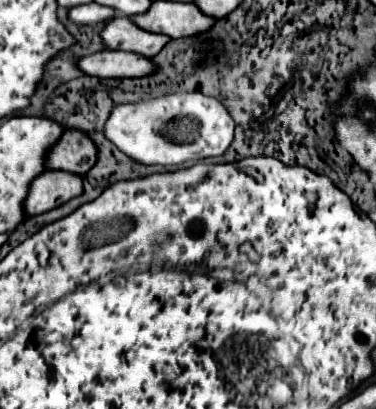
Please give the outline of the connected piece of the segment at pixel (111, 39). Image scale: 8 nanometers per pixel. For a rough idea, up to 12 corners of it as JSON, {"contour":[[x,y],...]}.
{"contour":[[130,17],[112,19],[100,35],[108,49],[150,59],[170,41],[142,31]]}

